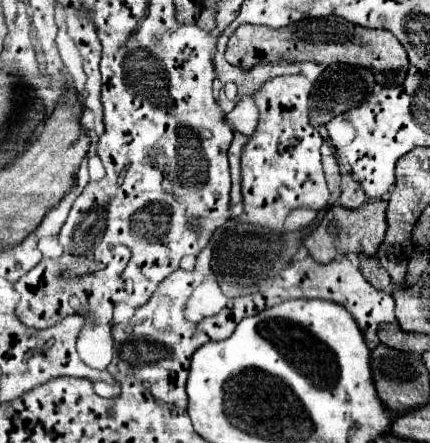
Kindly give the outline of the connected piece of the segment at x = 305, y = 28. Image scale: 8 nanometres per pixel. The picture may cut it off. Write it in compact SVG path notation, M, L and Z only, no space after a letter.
M335 16L313 18L313 20L307 18L307 20L301 20L301 22L295 22L295 24L283 26L283 28L277 28L277 30L273 30L269 26L243 24L229 38L227 48L225 48L225 60L231 62L231 64L237 64L241 68L251 68L251 66L261 64L261 62L317 62L317 64L323 64L323 66L331 66L331 64L355 64L355 66L369 68L373 72L373 76L379 78L379 84L381 86L397 86L399 82L403 82L405 80L405 74L407 74L407 66L409 66L405 48L401 46L401 42L391 32L363 28L363 26L351 24L351 22L347 22L343 18L335 18Z

